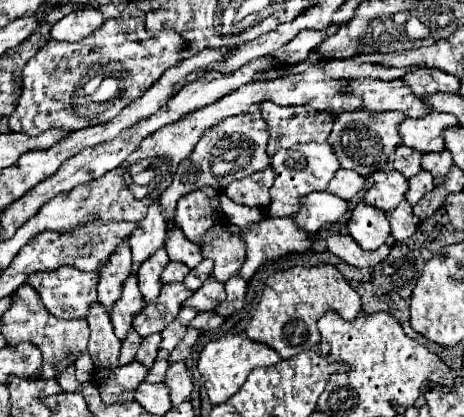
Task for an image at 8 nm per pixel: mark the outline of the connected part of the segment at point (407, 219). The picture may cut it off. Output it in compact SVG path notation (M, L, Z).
M401 201L401 205L395 209L395 211L389 211L387 213L387 219L391 223L391 235L397 239L397 241L405 241L409 239L415 231L417 231L417 217L413 215L411 211L411 205L407 201Z

